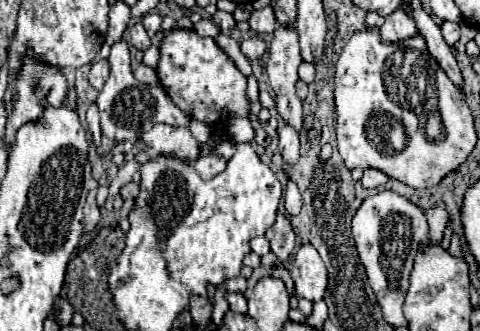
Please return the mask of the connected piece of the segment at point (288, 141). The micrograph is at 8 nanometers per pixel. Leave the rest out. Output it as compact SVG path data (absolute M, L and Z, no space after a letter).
M280 125L280 129L278 129L278 151L282 153L282 157L288 165L296 163L298 147L300 147L298 131L292 125Z

